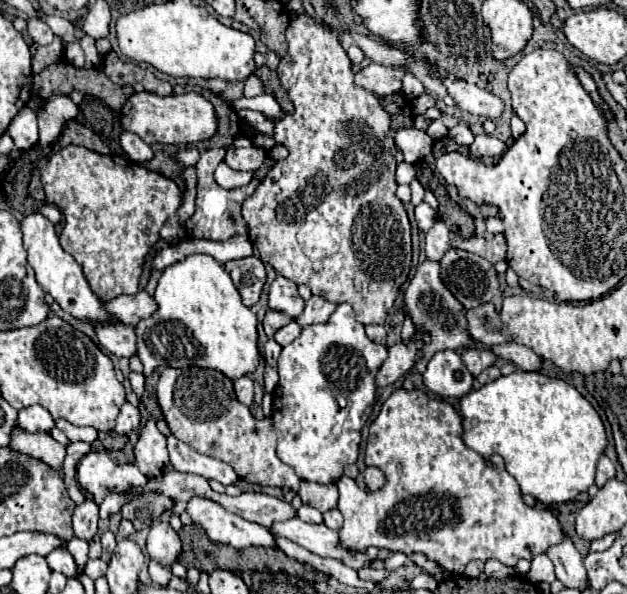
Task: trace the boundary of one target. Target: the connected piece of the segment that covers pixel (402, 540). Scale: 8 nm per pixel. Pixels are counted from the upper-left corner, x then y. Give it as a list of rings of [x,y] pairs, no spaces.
[[[396,390],[384,402],[378,418],[370,424],[364,458],[366,466],[376,466],[384,472],[386,484],[380,490],[367,492],[346,475],[337,481],[337,508],[344,516],[344,526],[340,528],[342,546],[350,550],[376,546],[392,552],[400,550],[404,554],[424,554],[450,574],[464,574],[464,568],[472,560],[498,560],[506,566],[516,566],[518,560],[532,560],[534,556],[548,552],[550,546],[560,544],[566,534],[558,516],[550,510],[534,510],[526,506],[516,480],[504,470],[500,456],[494,458],[496,468],[490,468],[480,454],[464,446],[460,434],[462,420],[450,404],[422,390]]]

